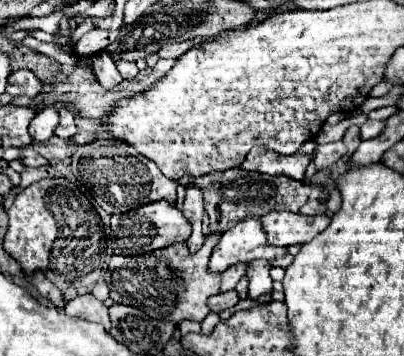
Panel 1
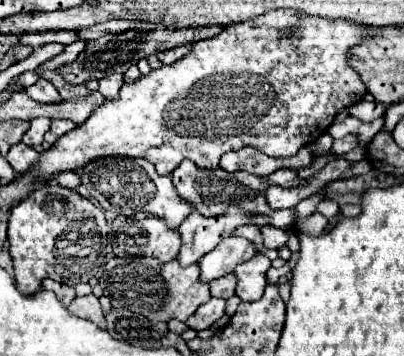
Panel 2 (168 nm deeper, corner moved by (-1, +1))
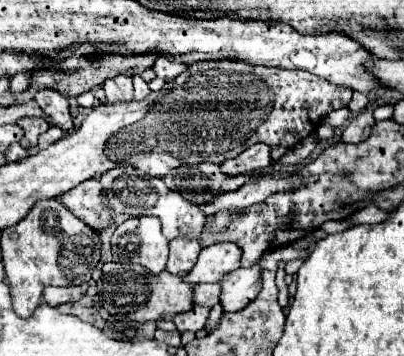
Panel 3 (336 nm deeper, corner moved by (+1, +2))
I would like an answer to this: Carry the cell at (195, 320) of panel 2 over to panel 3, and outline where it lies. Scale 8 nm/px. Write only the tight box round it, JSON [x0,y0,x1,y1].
[173,306,209,332]

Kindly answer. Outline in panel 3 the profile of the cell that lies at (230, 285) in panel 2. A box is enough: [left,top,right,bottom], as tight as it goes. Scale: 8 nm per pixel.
[193,284,219,306]

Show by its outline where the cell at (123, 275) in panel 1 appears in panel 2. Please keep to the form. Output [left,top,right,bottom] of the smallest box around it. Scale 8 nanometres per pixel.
[99,257,211,323]

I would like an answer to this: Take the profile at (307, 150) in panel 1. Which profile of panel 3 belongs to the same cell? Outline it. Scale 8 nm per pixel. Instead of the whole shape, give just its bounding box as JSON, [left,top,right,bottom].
[221,144,271,176]

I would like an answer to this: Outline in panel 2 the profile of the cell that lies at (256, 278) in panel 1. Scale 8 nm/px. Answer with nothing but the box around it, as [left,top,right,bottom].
[235,253,271,301]

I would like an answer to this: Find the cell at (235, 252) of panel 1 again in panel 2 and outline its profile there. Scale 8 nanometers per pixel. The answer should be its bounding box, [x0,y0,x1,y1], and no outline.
[199,235,257,283]

